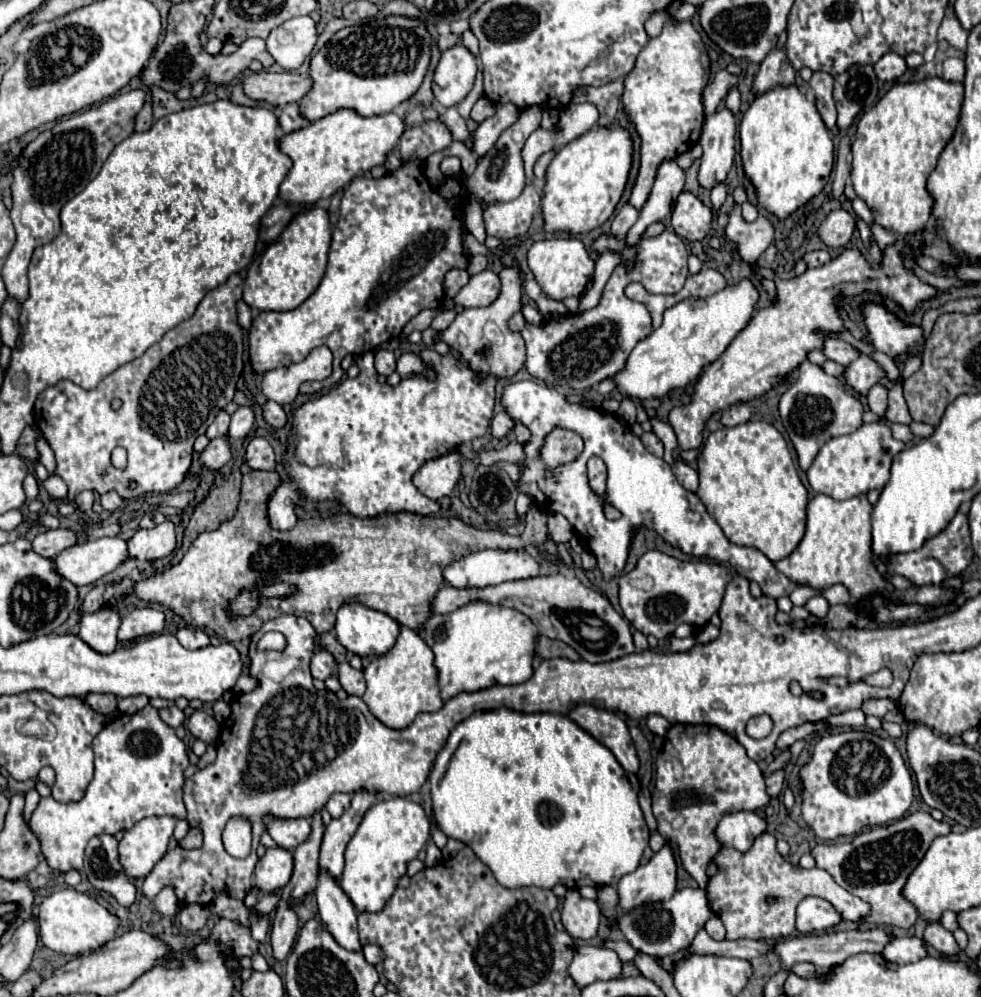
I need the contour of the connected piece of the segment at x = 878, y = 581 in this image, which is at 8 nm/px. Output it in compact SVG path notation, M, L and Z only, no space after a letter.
M816 494L808 502L808 522L806 534L796 550L786 556L784 560L776 562L776 568L786 574L790 580L798 584L806 584L812 588L826 588L832 584L844 584L850 590L848 606L856 610L855 606L862 600L878 594L896 604L918 604L918 606L948 606L956 600L958 592L944 588L944 586L914 586L908 590L898 590L890 582L886 582L878 570L872 566L872 534L870 534L870 516L872 504L868 502L866 494L836 500L826 494Z

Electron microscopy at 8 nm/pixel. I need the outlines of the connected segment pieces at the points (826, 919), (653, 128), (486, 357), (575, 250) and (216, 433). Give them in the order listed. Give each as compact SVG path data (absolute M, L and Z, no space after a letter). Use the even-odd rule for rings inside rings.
M804 898L798 906L796 914L796 928L800 932L812 932L812 930L826 930L840 922L840 914L836 908L824 900L824 898Z
M670 18L664 24L662 34L651 38L644 46L634 70L624 78L622 104L642 138L640 172L630 198L630 204L636 206L636 210L642 210L650 198L658 166L664 160L674 160L676 156L684 154L698 142L704 124L702 90L708 82L710 58L702 44L700 32L692 24L692 18L684 22Z
M506 266L506 268L502 268L502 272L498 276L502 280L502 292L498 296L498 300L486 308L468 308L468 310L460 312L456 316L456 320L442 332L440 338L448 346L456 348L474 372L478 372L478 374L492 372L500 378L512 378L524 366L524 358L526 358L524 340L520 338L520 334L512 334L508 330L510 316L522 308L522 302L520 302L522 276L520 276L518 266ZM488 326L494 326L494 332L486 330Z
M552 238L536 242L528 250L528 266L534 272L536 282L542 286L542 290L554 300L582 296L582 292L594 276L594 260L588 254L586 244L578 238Z
M222 410L222 412L216 416L216 420L210 424L206 436L208 436L210 440L224 436L224 434L228 432L228 422L230 422L230 414L228 414L226 410Z

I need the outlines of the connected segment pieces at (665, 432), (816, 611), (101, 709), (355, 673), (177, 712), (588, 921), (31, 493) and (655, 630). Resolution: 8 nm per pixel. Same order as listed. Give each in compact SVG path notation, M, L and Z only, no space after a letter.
M652 418L651 424L653 431L656 436L662 441L664 445L664 456L663 459L670 465L675 461L673 456L673 450L678 446L677 437L672 427L665 422L662 422L658 418Z
M814 596L814 598L810 598L808 602L806 602L806 608L808 608L808 612L810 614L814 614L816 618L822 618L822 616L826 616L826 612L828 612L828 600L826 598L822 598L822 596Z
M88 694L84 700L98 714L108 714L116 710L116 704L118 704L118 698L112 694Z
M348 662L338 666L338 680L342 684L342 688L352 694L352 696L362 696L366 690L366 682L360 670L354 670Z
M172 706L172 708L164 708L164 710L160 710L160 718L162 718L168 726L178 728L178 726L184 722L184 712L182 712L180 708Z
M568 890L562 908L562 924L572 938L590 940L600 926L600 906L594 900L584 900L576 890Z
M28 474L26 480L24 480L24 490L26 490L26 496L28 500L34 500L38 496L38 490L40 490L40 482L36 480L36 476Z
M660 550L646 552L630 574L618 578L620 608L630 624L644 636L652 634L658 640L674 634L676 626L690 624L702 628L718 614L724 590L732 580L732 572L716 562L682 562Z

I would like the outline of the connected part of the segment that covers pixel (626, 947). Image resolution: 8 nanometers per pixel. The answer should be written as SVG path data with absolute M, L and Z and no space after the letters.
M608 938L608 940L604 942L604 946L606 946L606 948L614 948L614 950L618 952L618 956L620 956L622 960L626 960L626 962L628 962L632 956L638 954L634 948L630 948L630 944L628 944L624 938L618 938L618 940L610 940L610 938Z

